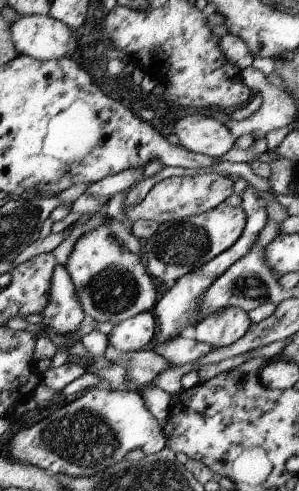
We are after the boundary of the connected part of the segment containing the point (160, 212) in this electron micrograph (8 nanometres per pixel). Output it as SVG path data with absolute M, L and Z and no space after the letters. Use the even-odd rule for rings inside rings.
M205 173L197 177L169 177L155 183L141 203L125 207L123 213L131 223L135 223L137 219L147 219L163 225L163 223L175 223L187 217L195 217L201 213L209 213L231 195L233 195L233 181L217 173Z

